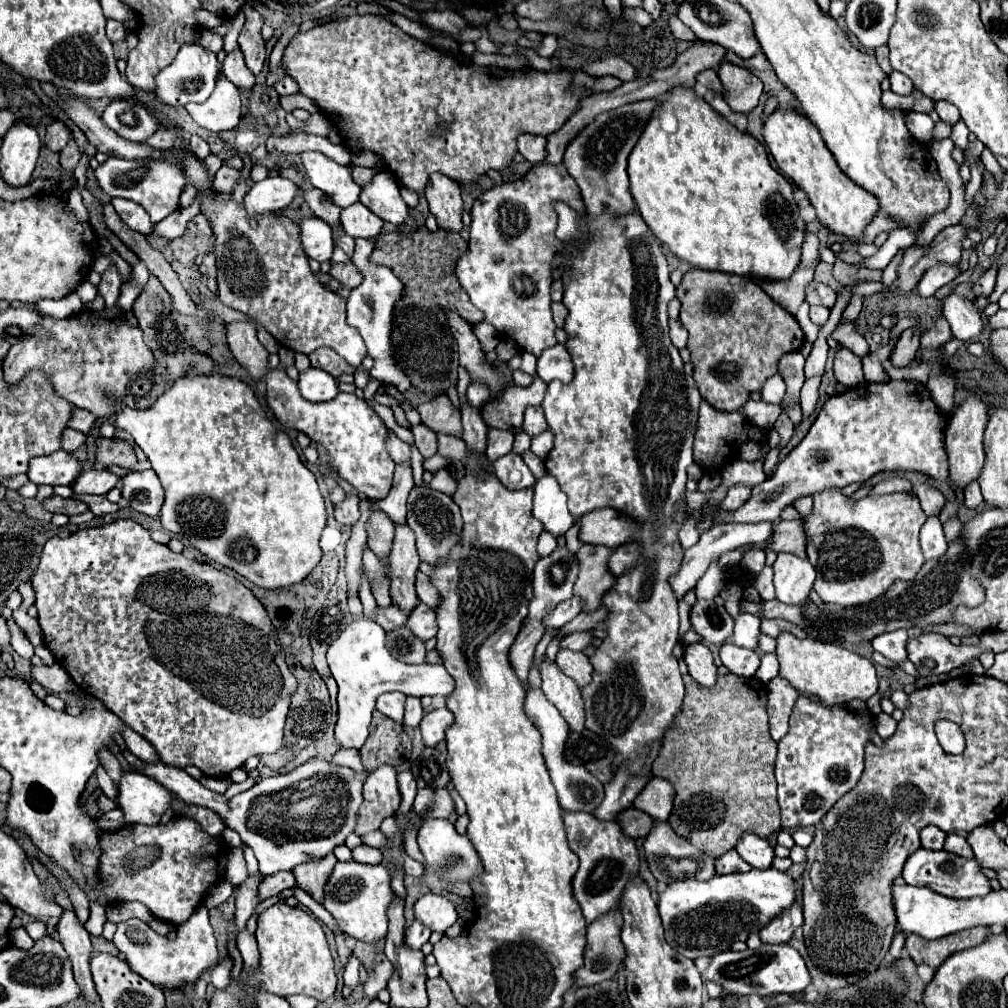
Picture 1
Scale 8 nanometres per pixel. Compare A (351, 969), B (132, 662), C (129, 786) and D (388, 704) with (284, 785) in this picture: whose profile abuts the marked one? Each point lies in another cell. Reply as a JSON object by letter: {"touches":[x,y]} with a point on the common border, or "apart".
{"A":"apart","B":{"touches":[171,764]},"C":{"touches":[157,782]},"D":"apart"}

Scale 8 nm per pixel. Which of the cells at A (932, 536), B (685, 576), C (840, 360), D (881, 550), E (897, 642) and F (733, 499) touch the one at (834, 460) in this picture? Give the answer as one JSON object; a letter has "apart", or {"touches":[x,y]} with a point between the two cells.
{"A":"apart","B":{"touches":[744,522]},"C":{"touches":[856,384]},"D":{"touches":[827,489]},"E":"apart","F":{"touches":[738,508]}}

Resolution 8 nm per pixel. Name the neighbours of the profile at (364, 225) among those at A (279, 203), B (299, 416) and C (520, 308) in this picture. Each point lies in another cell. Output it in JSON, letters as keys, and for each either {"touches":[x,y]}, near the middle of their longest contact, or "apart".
{"A":"apart","B":"apart","C":"apart"}

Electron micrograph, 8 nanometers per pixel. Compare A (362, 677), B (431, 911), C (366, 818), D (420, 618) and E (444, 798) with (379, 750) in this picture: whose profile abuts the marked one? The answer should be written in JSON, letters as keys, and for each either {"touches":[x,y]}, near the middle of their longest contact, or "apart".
{"A":{"touches":[368,730]},"B":"apart","C":{"touches":[380,766]},"D":"apart","E":"apart"}

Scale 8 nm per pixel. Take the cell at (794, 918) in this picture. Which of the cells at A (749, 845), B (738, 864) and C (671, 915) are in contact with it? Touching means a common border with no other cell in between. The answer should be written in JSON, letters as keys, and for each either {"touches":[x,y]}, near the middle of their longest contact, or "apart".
{"A":"apart","B":"apart","C":{"touches":[777,916]}}

